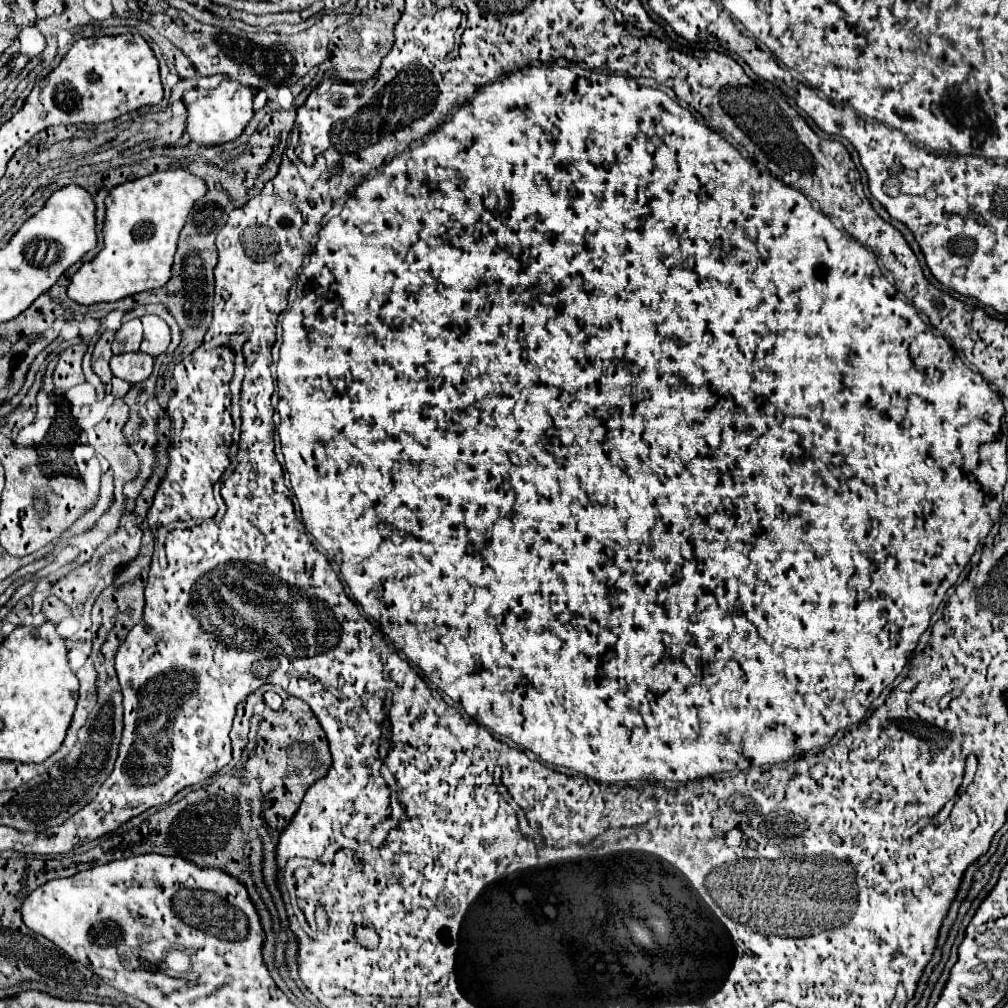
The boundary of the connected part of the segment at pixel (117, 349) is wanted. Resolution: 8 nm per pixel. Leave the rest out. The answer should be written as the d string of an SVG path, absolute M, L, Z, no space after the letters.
M129 320L119 328L113 342L113 354L125 354L125 352L137 352L139 344L143 340L143 324L141 320Z

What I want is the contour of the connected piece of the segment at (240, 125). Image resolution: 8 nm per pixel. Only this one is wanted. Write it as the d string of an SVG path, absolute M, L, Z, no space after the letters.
M223 80L217 88L205 90L199 94L199 98L187 106L187 134L191 136L193 142L201 146L211 146L211 144L223 144L235 140L243 128L249 124L253 118L253 90L245 84L239 84L235 80Z

